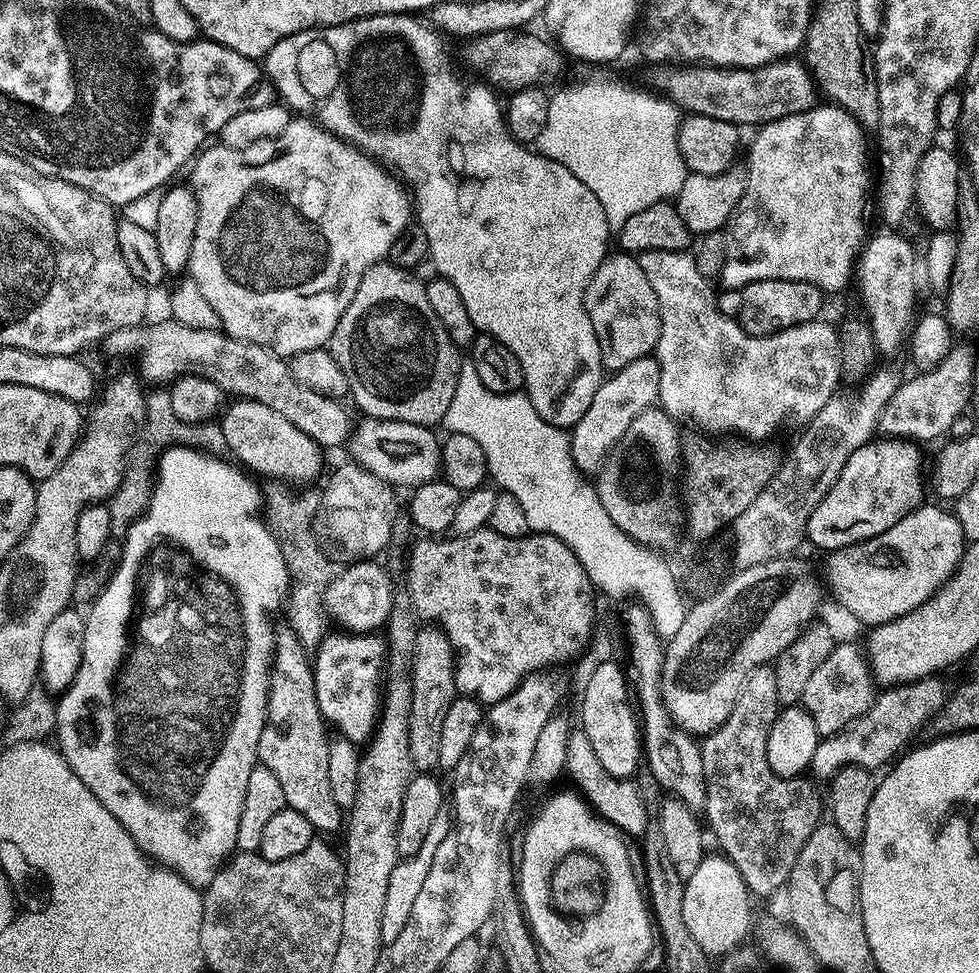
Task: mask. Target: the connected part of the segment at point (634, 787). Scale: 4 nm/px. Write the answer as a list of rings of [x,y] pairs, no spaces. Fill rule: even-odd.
[[[582,730],[573,731],[569,735],[566,750],[566,776],[577,784],[575,787],[579,795],[591,805],[596,815],[601,816],[603,820],[607,820],[609,824],[629,837],[643,837],[650,823],[648,808],[644,805],[645,793],[635,779],[619,780],[606,774],[606,770],[602,770],[602,762],[598,762],[598,757],[594,754],[594,746],[590,746],[590,738],[586,738]]]

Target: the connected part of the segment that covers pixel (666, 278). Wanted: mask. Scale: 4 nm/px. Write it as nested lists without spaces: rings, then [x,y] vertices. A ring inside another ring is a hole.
[[[652,250],[639,253],[638,259],[642,266],[642,274],[646,274],[650,287],[654,290],[654,298],[658,298],[660,337],[656,343],[656,351],[654,353],[657,362],[660,363],[660,394],[658,404],[669,416],[673,418],[690,416],[704,428],[740,430],[742,433],[750,435],[747,437],[764,440],[766,439],[764,437],[770,435],[791,412],[797,412],[798,415],[804,416],[803,418],[811,418],[837,395],[836,383],[841,383],[842,377],[840,374],[838,332],[835,327],[833,329],[827,328],[826,325],[820,324],[821,321],[819,319],[814,319],[808,324],[799,324],[769,336],[751,336],[746,330],[742,330],[742,326],[738,326],[738,322],[734,322],[729,316],[720,312],[717,293],[715,291],[712,293],[713,285],[702,274],[698,274],[695,255],[689,254],[687,251]]]

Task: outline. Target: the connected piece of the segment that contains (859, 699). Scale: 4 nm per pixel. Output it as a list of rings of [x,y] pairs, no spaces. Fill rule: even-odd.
[[[837,643],[826,662],[822,662],[822,666],[810,674],[810,682],[806,682],[806,690],[802,690],[800,704],[814,720],[821,738],[827,738],[838,734],[851,720],[856,720],[866,714],[866,710],[870,710],[874,699],[872,688],[874,681],[861,649],[859,652],[852,644]]]

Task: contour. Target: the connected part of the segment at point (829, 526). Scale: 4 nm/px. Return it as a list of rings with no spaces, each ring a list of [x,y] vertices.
[[[876,438],[871,443],[855,450],[838,474],[837,481],[830,486],[825,497],[818,502],[817,508],[809,518],[806,540],[816,548],[835,550],[851,544],[861,544],[863,540],[874,538],[890,526],[894,526],[906,514],[925,503],[924,496],[924,460],[920,457],[919,443],[907,438]]]

